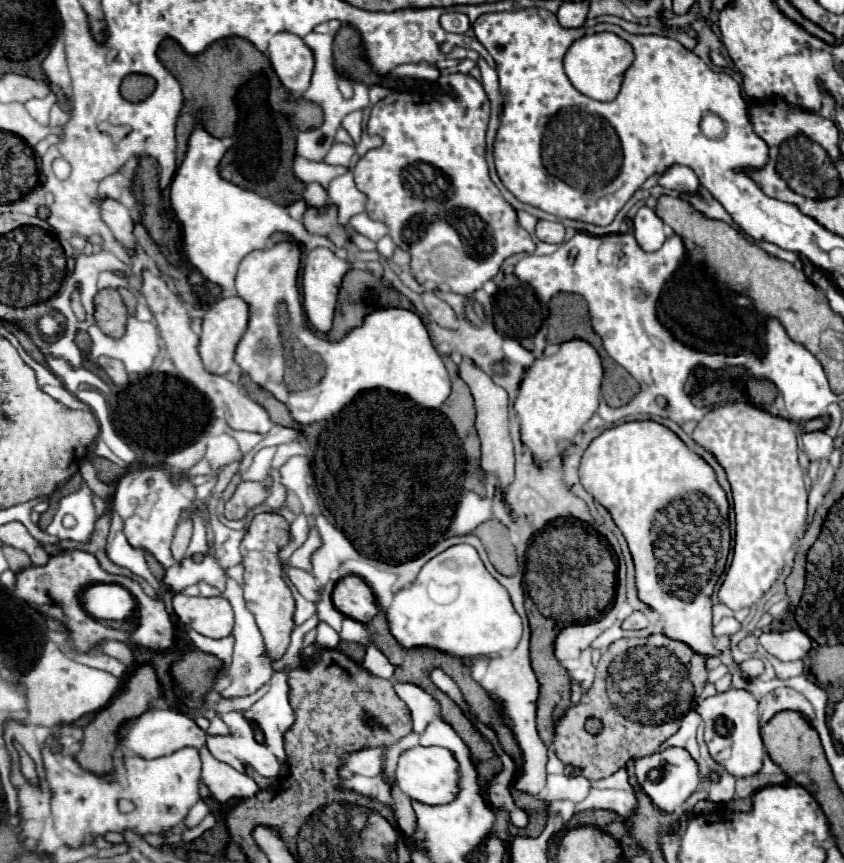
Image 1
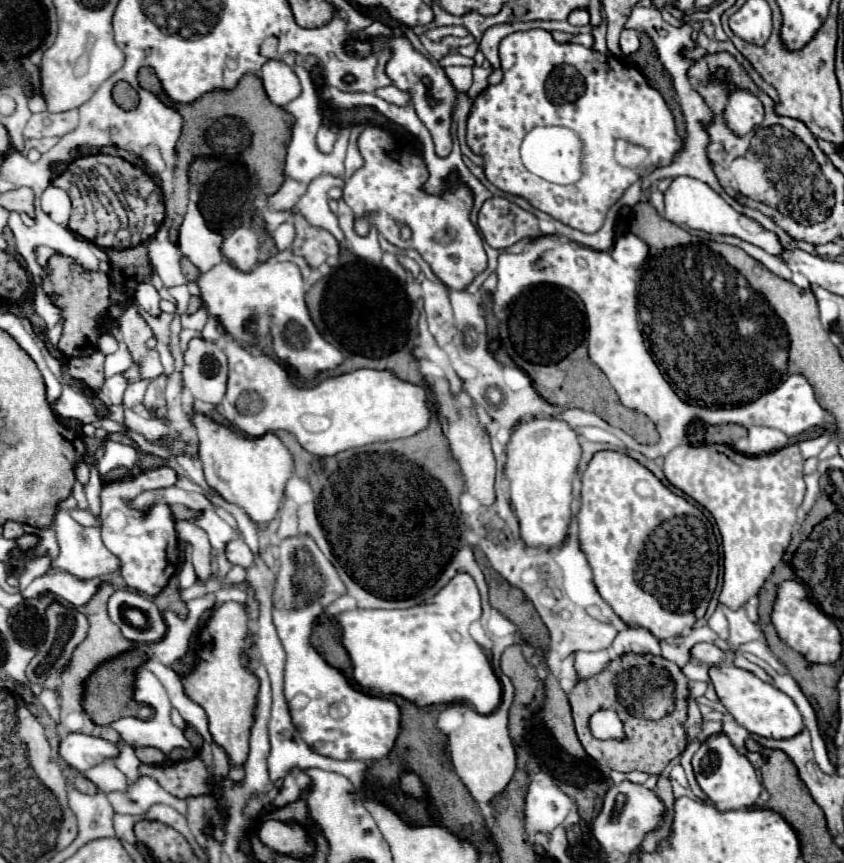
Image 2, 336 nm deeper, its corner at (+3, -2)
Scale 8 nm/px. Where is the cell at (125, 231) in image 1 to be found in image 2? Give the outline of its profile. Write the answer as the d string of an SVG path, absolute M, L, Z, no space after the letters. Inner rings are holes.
M150 282L138 284L138 290L136 290L136 298L134 300L136 300L138 306L142 306L154 318L158 318L162 314L162 310L160 310L160 296L158 296L156 288Z

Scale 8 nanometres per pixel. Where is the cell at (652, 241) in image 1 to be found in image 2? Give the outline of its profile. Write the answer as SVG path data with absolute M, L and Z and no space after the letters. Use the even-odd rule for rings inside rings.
M626 234L626 236L620 236L616 242L614 242L614 248L610 250L612 258L622 264L622 266L642 266L646 256L648 256L648 246L634 234Z

